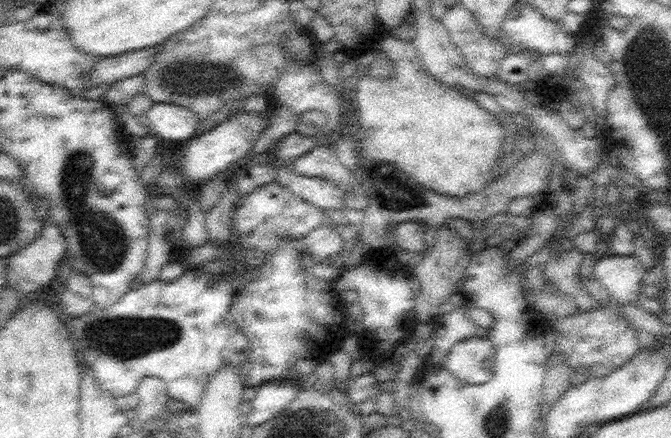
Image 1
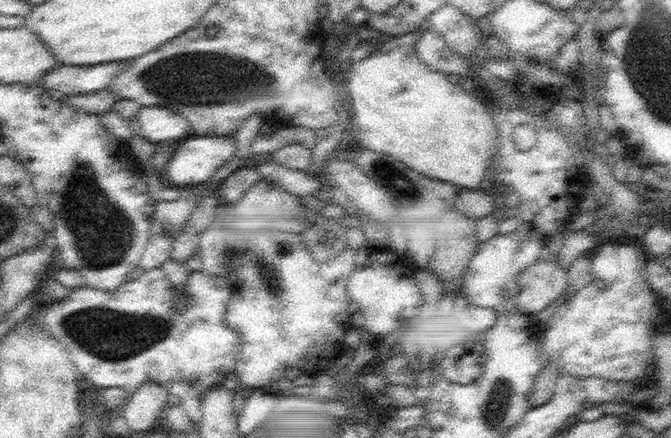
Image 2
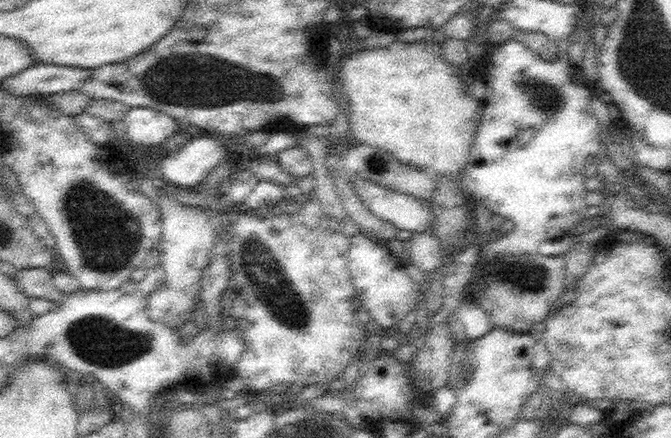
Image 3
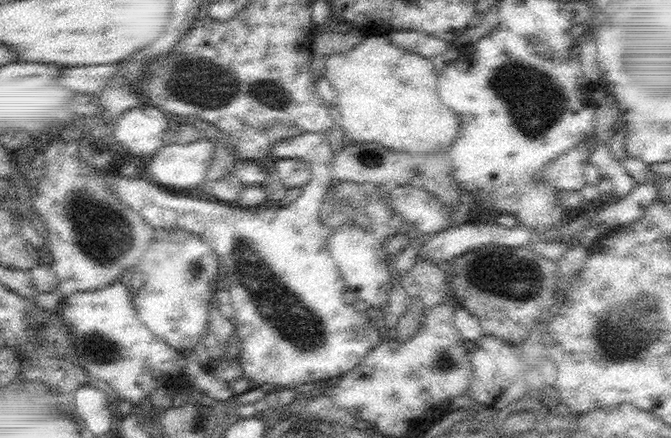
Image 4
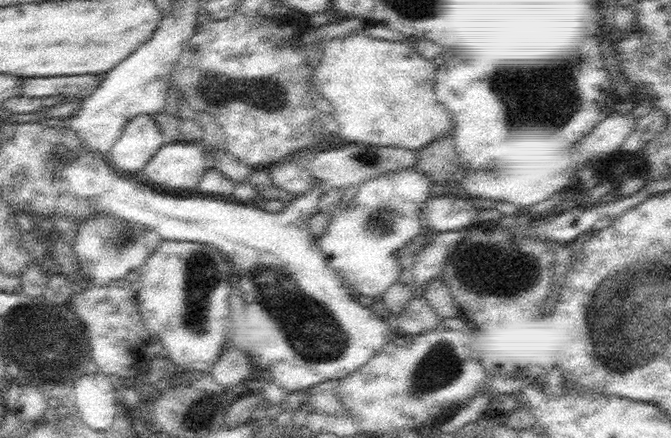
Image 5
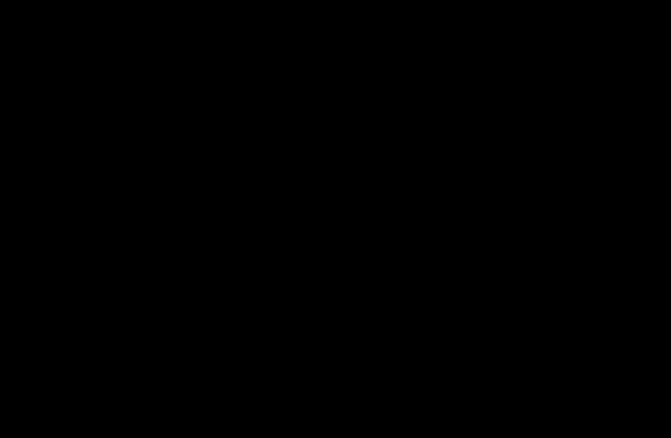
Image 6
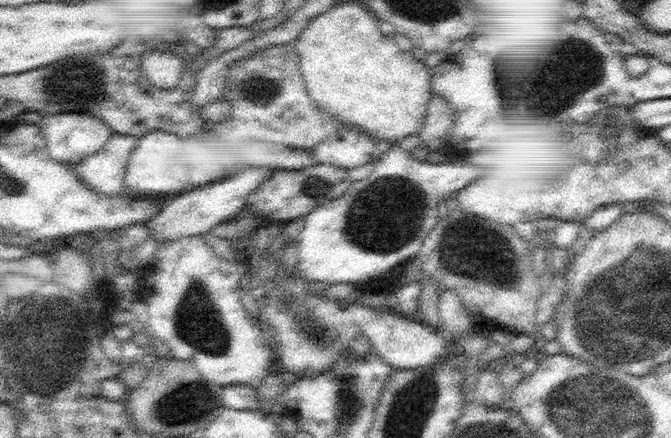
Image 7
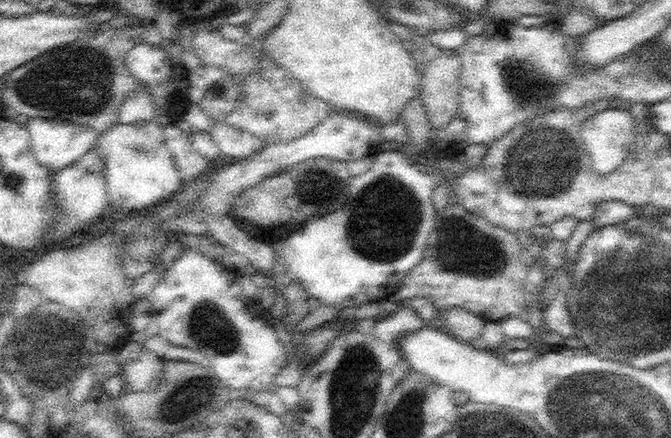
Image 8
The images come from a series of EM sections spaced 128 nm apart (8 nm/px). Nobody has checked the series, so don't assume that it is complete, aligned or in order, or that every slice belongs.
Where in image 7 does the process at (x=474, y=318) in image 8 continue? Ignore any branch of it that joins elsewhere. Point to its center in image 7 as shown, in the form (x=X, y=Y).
(x=457, y=320)

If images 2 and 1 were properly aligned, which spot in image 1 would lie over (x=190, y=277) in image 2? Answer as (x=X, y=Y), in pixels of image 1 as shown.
(x=192, y=283)

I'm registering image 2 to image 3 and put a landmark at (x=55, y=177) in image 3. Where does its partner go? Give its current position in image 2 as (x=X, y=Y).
(x=60, y=174)

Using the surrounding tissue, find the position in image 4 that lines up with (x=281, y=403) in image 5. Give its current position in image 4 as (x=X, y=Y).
(x=278, y=402)

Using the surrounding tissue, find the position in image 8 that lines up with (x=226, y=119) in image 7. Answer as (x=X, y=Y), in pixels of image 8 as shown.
(x=218, y=115)

